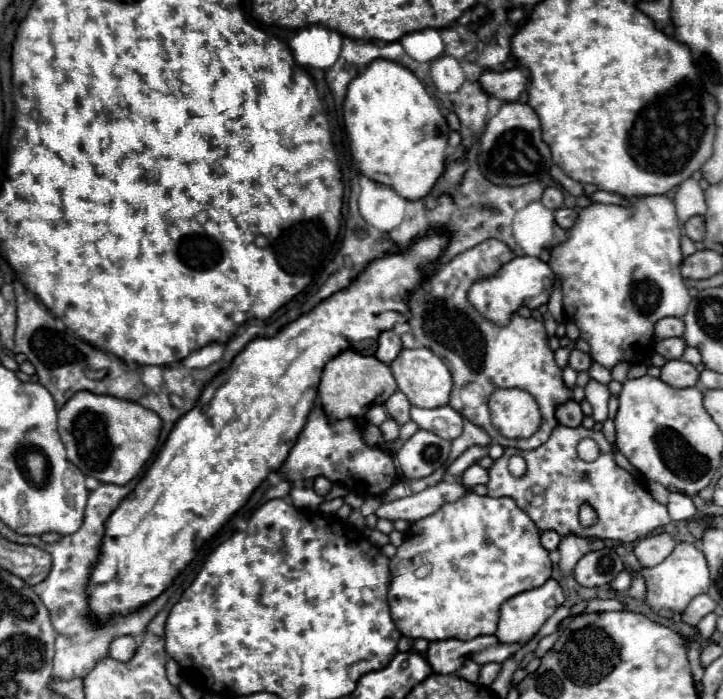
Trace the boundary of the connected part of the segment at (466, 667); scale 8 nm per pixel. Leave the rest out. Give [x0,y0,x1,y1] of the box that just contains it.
[457,660,479,682]

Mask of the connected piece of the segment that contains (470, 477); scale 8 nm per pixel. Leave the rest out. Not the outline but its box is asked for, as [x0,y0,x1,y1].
[461,464,489,486]

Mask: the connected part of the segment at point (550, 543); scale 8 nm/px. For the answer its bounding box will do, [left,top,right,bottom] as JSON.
[541,530,561,550]

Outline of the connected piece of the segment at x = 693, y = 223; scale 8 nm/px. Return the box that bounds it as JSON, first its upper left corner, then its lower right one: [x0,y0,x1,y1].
[685,216,705,242]

